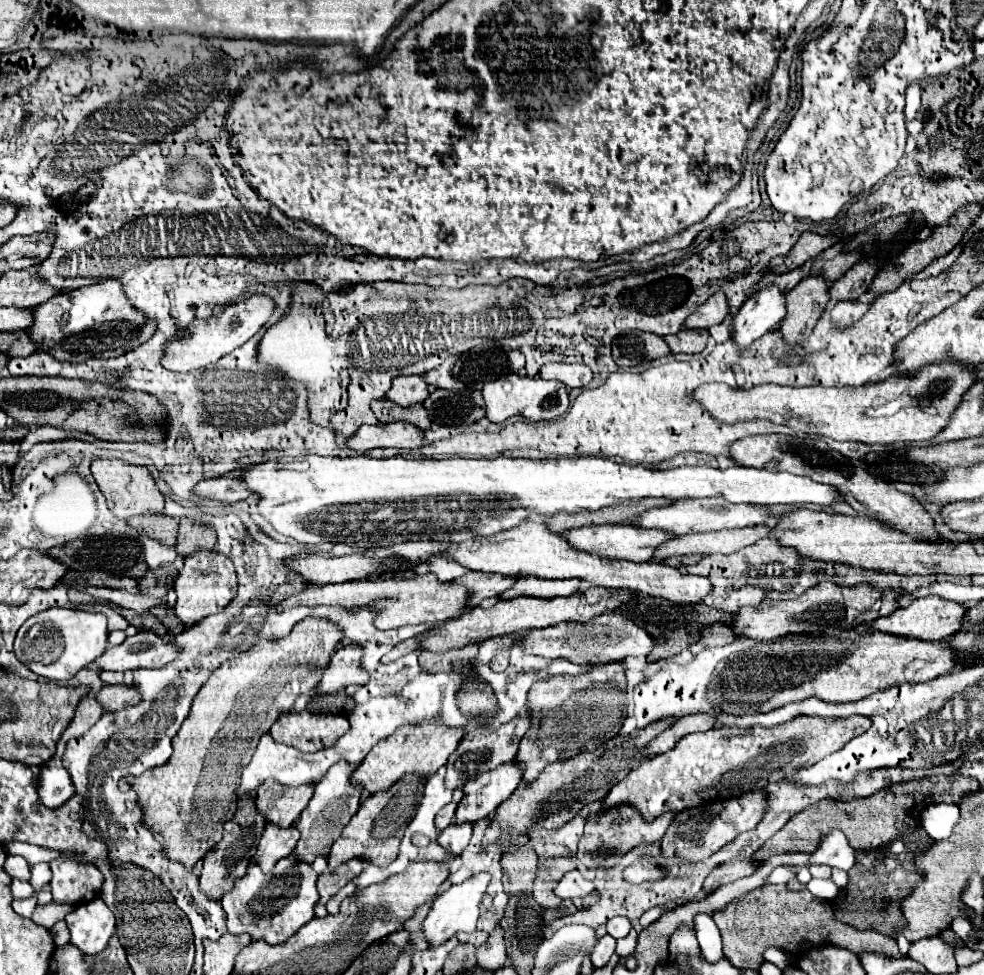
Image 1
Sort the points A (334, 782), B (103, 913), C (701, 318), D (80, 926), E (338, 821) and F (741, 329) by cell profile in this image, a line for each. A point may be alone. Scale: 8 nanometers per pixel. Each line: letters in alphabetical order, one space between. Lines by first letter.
A E
B D
C
F

